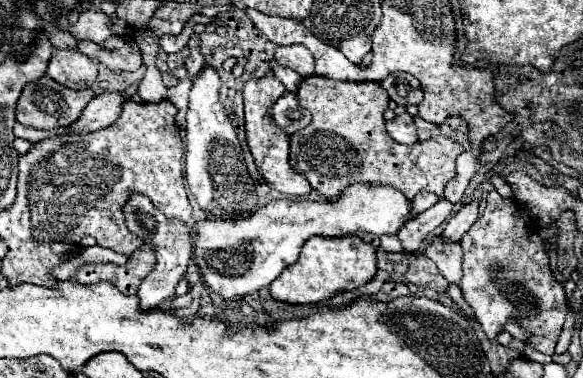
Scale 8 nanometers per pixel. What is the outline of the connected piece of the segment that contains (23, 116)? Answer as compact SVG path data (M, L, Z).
M42 77L34 83L28 83L22 89L22 95L18 99L16 105L16 121L22 123L24 127L32 127L32 129L54 129L54 127L64 127L74 123L74 119L78 119L78 115L82 113L82 109L86 107L86 103L94 97L94 91L90 87L86 89L68 89L60 83L56 83L50 77Z

